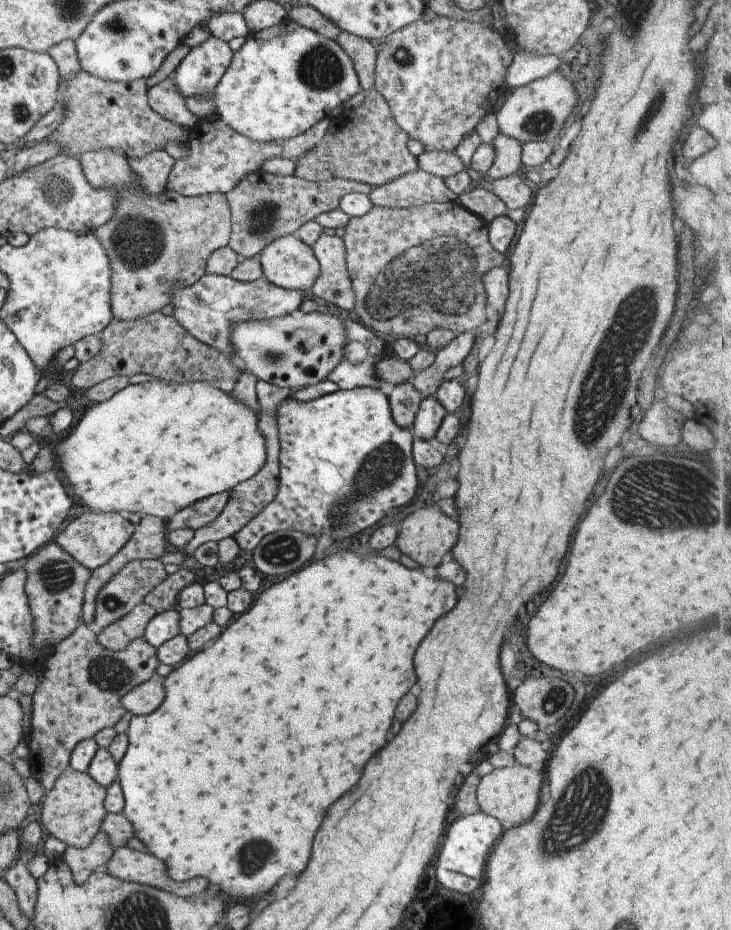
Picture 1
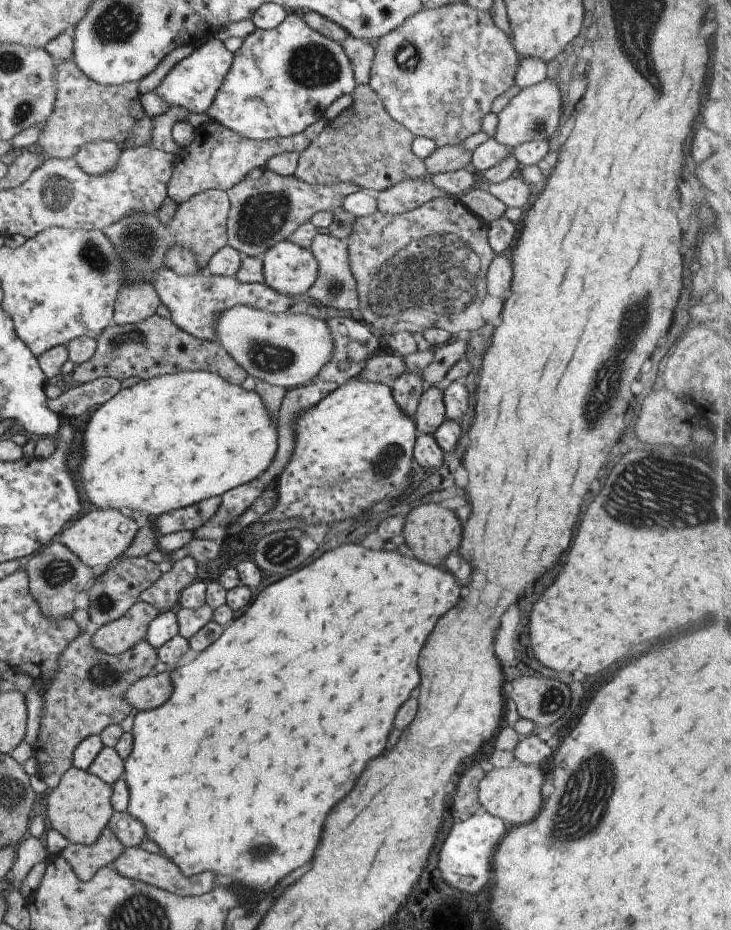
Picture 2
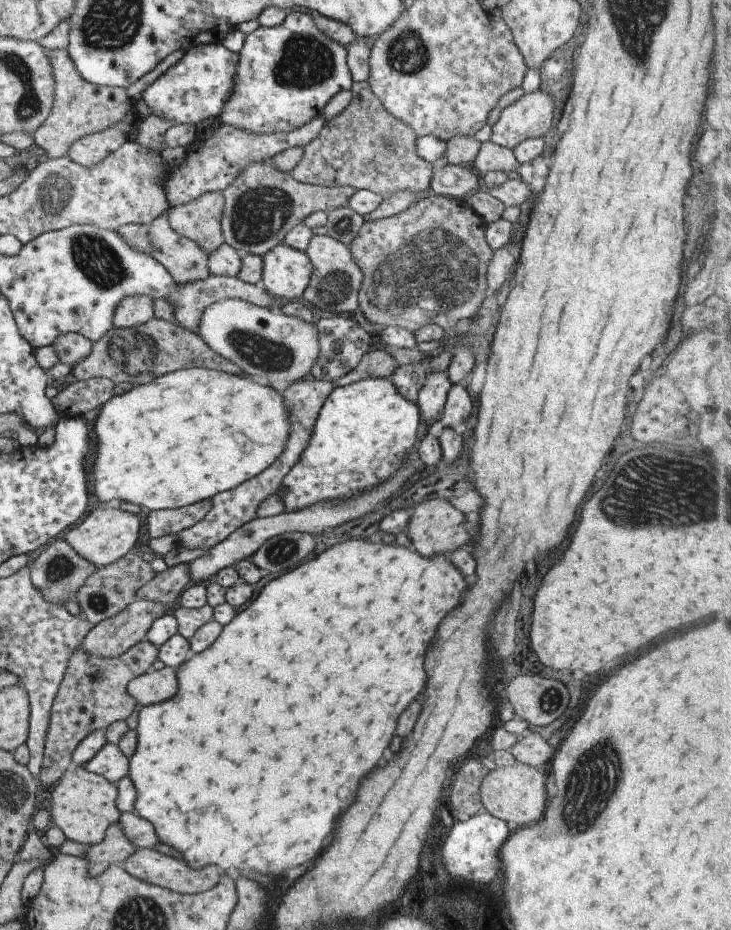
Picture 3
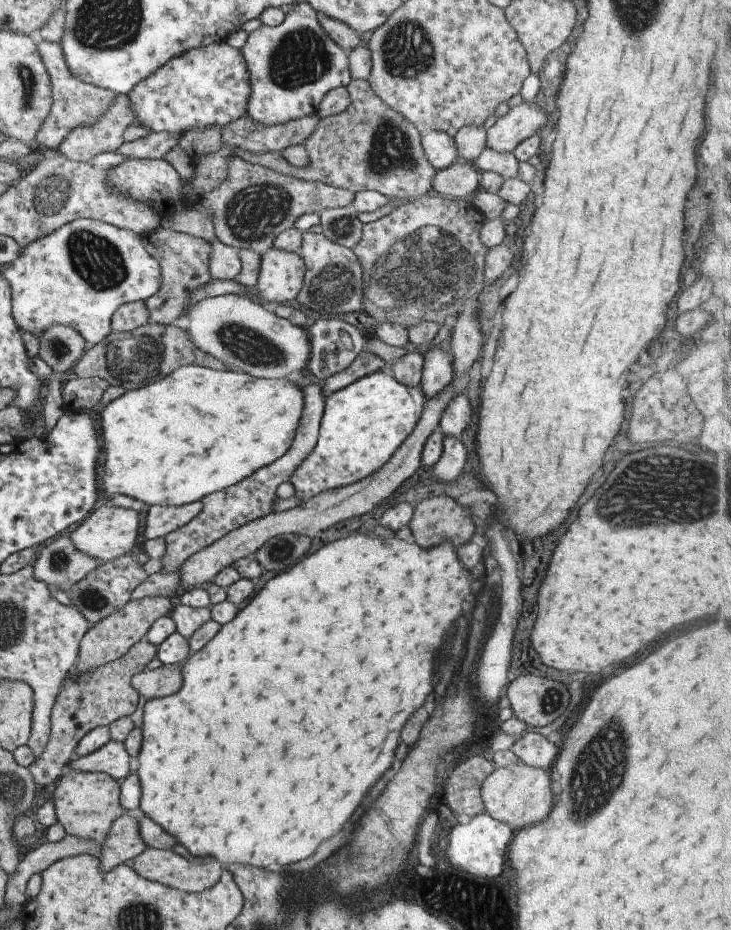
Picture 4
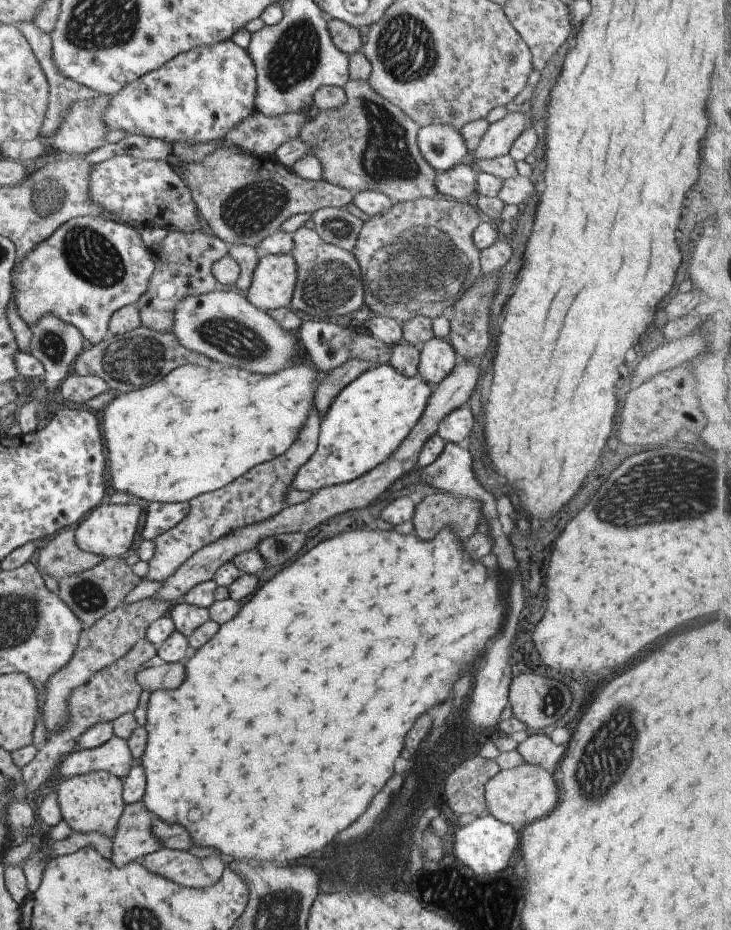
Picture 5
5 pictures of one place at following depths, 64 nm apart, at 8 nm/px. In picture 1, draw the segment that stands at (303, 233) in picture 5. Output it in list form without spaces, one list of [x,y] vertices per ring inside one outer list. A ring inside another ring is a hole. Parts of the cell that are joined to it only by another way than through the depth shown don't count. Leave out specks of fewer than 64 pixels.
[[[321,234],[311,246],[319,266],[319,275],[311,292],[343,310],[354,310],[354,295],[346,268],[344,243],[337,236]]]

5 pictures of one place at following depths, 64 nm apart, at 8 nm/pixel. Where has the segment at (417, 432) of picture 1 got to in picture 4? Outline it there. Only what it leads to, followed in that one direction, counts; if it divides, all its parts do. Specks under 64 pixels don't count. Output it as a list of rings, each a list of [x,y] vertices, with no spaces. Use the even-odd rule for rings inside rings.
[[[438,344],[434,348],[429,348],[422,358],[420,382],[418,383],[426,400],[447,387],[453,374],[451,352],[446,344]]]

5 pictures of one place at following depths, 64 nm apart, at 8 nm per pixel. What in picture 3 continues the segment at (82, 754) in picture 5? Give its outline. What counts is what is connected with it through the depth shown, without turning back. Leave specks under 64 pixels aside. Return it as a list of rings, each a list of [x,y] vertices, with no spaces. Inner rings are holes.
[[[106,743],[82,768],[86,772],[103,776],[115,785],[127,775],[128,758],[123,756],[117,745]]]

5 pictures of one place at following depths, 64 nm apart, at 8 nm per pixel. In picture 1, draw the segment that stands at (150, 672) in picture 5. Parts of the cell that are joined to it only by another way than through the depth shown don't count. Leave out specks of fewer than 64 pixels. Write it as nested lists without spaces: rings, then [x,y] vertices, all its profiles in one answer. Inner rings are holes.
[[[163,677],[159,678],[159,680],[148,679],[136,685],[120,699],[121,706],[125,711],[129,711],[133,715],[150,714],[161,704],[161,700],[165,696],[162,683]]]

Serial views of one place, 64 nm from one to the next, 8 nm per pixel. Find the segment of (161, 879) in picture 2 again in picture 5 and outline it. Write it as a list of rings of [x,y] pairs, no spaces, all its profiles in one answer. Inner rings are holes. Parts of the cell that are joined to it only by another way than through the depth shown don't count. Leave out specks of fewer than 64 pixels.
[[[161,847],[140,858],[139,862],[151,873],[161,874],[181,886],[199,889],[216,884],[227,867],[219,856],[211,854],[197,858],[189,852]]]

